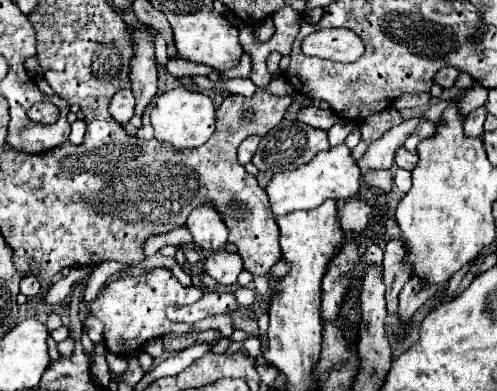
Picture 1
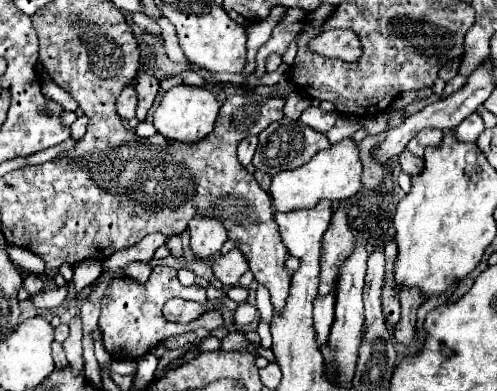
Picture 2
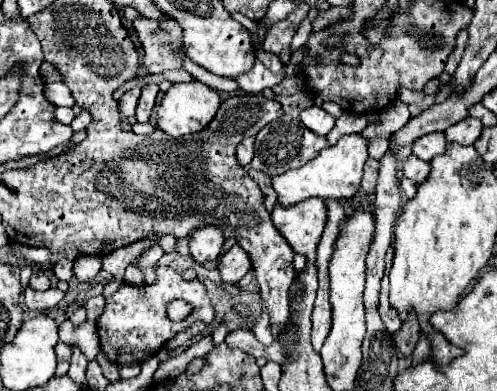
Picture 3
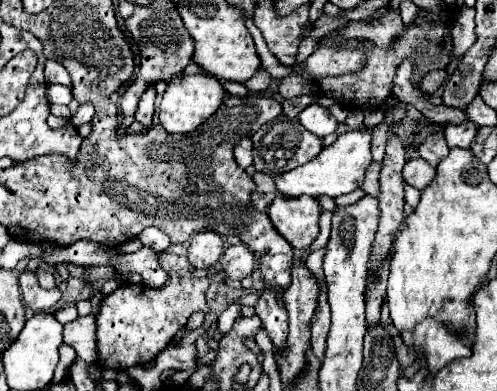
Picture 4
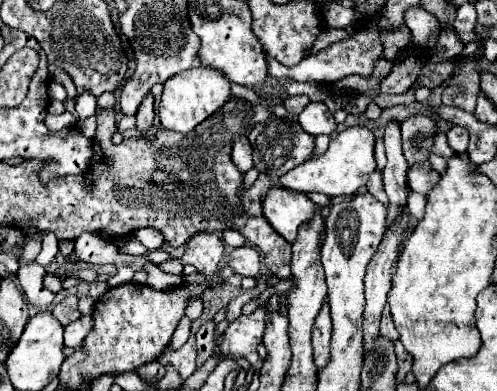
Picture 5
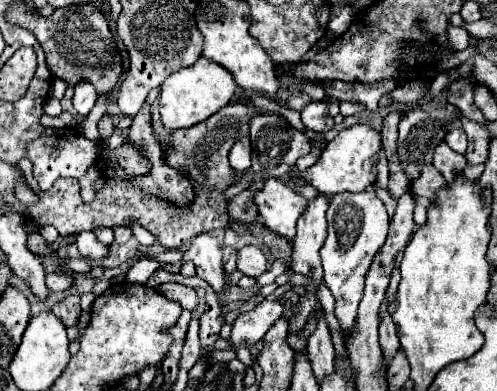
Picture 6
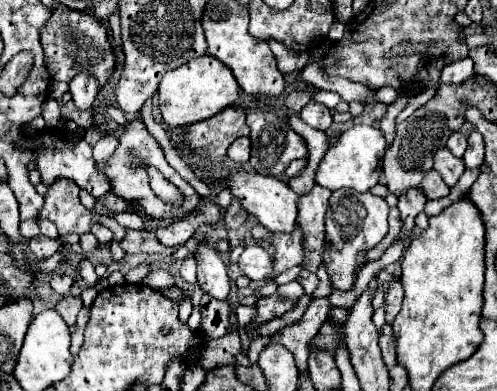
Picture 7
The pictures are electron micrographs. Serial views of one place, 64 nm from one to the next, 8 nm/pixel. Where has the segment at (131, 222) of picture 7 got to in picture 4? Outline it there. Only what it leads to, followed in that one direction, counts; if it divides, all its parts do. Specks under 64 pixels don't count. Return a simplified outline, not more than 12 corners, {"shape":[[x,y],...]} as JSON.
{"shape":[[158,228],[142,230],[140,242],[156,252],[170,246],[168,236]]}

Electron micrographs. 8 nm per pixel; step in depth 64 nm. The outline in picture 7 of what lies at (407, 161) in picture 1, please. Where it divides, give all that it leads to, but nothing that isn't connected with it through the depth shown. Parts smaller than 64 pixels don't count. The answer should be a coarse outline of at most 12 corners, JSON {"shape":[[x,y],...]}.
{"shape":[[436,170],[428,172],[424,184],[430,200],[444,198],[450,188]]}

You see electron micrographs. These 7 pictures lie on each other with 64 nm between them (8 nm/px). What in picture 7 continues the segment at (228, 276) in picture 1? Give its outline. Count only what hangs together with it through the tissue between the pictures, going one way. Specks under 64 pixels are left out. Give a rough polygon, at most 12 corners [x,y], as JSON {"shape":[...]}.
{"shape":[[248,244],[238,260],[254,282],[272,276],[274,260],[260,244]]}

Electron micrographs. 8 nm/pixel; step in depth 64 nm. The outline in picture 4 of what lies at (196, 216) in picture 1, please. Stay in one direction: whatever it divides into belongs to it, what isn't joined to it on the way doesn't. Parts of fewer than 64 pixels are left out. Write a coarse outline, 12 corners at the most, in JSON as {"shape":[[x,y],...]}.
{"shape":[[214,232],[192,236],[188,260],[194,268],[214,268],[224,242]]}

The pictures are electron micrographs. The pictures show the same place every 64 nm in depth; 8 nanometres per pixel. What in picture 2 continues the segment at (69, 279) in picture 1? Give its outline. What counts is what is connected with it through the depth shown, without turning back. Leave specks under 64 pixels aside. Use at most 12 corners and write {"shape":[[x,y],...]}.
{"shape":[[66,288],[44,290],[28,300],[36,308],[56,308],[66,298]]}

